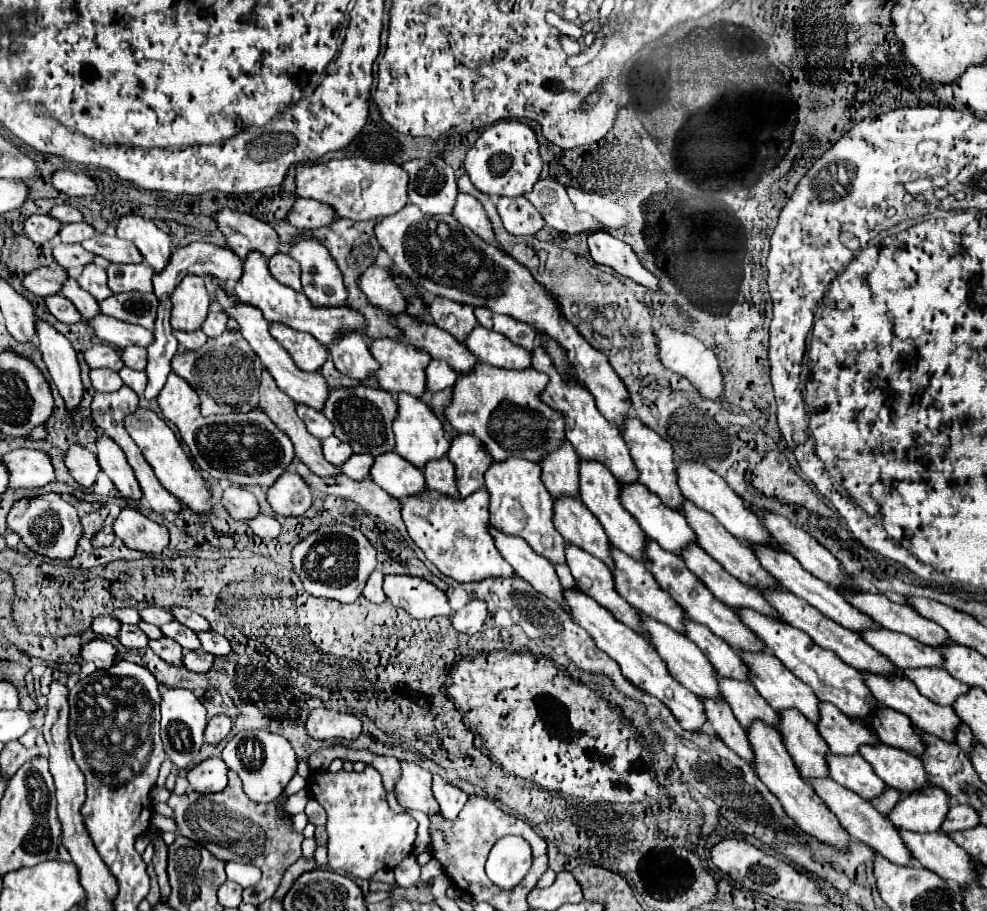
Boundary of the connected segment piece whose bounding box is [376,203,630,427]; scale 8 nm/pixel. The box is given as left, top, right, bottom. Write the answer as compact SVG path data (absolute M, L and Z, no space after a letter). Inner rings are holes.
M412 203L396 215L384 217L376 227L376 235L382 249L392 257L394 267L410 281L424 287L432 297L446 297L456 303L510 315L554 339L566 351L570 367L576 371L576 379L584 383L596 399L598 411L608 421L622 427L630 413L630 395L622 379L612 371L606 355L596 351L580 335L576 325L564 319L554 295L546 291L522 263L500 247L480 239L468 227L456 223L452 215L424 215Z

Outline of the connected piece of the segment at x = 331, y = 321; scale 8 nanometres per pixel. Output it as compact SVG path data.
M250 251L250 255L242 261L242 277L234 285L234 293L238 295L240 303L260 309L268 323L278 321L296 331L306 331L314 335L322 345L330 345L330 341L338 339L342 331L354 329L362 333L366 329L366 323L362 323L362 315L348 311L348 307L318 307L302 291L294 291L292 287L278 283L268 271L268 261L258 251Z

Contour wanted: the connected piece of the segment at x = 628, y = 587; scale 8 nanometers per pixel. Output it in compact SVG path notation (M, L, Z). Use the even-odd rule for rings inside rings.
M610 547L610 555L614 559L614 569L612 569L612 577L614 577L614 587L616 591L640 613L650 615L652 619L672 627L674 631L682 633L682 619L686 617L684 611L678 607L678 603L674 603L674 599L670 599L670 595L666 595L658 583L654 583L654 577L650 575L650 571L646 571L646 565L642 561L634 561L630 559L626 553L618 551L616 547Z

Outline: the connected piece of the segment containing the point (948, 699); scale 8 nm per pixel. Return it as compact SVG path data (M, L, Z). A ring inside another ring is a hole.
M942 667L908 669L904 675L916 683L924 697L938 705L952 705L954 699L958 699L970 689L966 683L960 683Z

